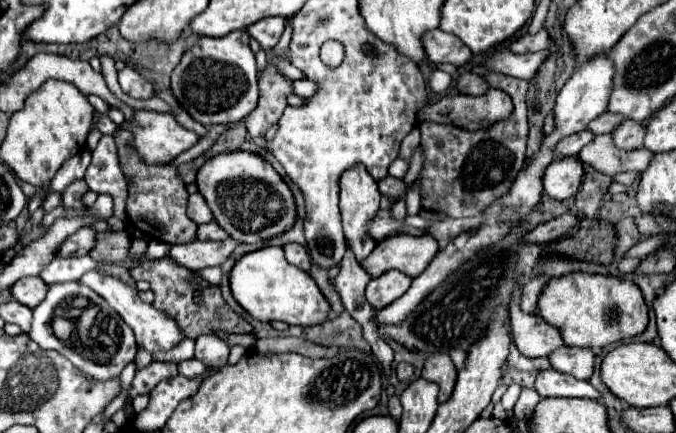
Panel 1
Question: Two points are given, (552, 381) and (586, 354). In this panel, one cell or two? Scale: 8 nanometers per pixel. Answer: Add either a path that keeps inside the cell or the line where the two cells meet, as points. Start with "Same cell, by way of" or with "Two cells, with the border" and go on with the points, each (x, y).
Two cells, with the border (552, 368), (554, 370), (557, 370), (558, 372), (563, 372), (564, 374), (574, 376), (574, 378), (577, 378), (578, 380), (589, 381)

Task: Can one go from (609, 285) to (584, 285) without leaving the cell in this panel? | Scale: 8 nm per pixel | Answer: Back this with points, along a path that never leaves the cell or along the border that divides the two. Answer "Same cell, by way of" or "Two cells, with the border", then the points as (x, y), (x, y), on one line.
Same cell, by way of (596, 281)

